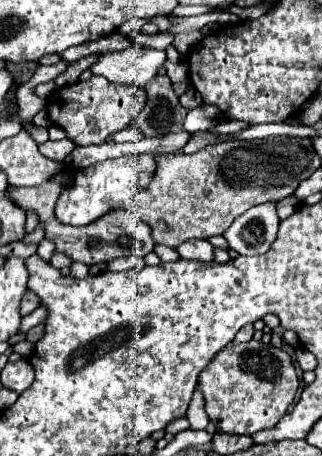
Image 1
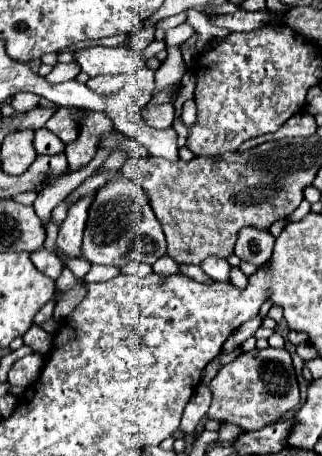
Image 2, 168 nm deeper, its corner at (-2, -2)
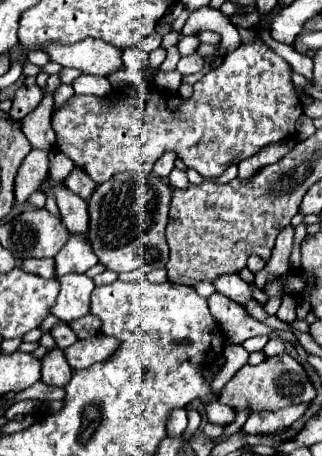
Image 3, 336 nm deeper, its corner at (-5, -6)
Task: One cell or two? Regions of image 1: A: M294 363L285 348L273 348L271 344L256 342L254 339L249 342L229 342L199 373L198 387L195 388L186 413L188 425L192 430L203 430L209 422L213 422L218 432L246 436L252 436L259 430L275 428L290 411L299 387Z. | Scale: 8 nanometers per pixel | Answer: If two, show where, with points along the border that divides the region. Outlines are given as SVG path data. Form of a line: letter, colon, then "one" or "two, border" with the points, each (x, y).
A: two, border (198, 386), (203, 398), (204, 412), (210, 421)

